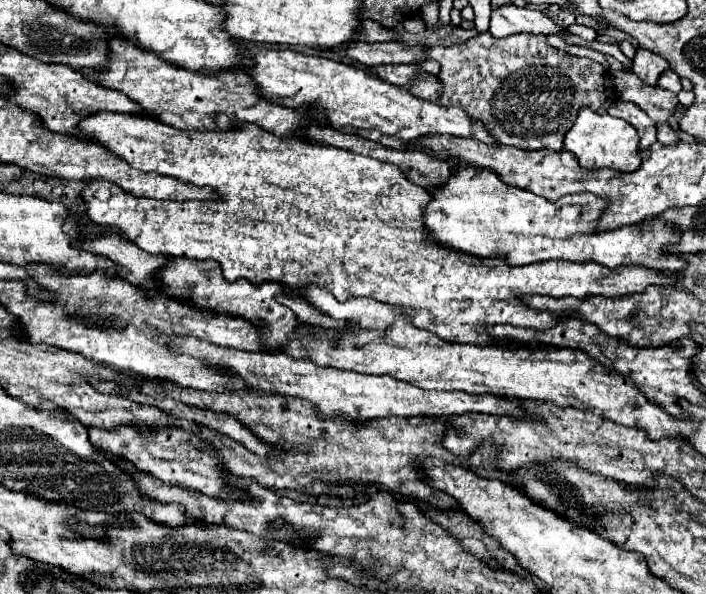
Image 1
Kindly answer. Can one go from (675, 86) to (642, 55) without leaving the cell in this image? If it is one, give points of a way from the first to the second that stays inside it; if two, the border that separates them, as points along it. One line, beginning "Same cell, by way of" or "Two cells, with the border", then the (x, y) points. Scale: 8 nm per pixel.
Two cells, with the border (658, 85), (659, 76), (669, 67)

